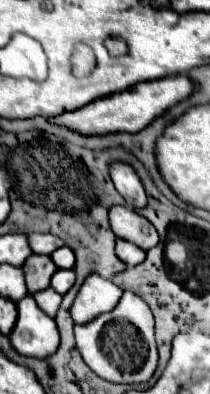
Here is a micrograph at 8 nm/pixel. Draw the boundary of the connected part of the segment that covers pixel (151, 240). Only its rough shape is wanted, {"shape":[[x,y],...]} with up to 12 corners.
{"shape":[[121,205],[109,209],[113,233],[143,251],[159,243],[145,217]]}

